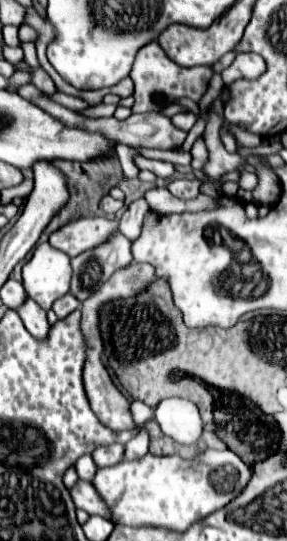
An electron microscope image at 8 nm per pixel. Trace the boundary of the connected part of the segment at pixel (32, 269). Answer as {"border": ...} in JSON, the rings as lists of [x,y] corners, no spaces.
{"border":[[[49,242],[39,244],[35,248],[31,260],[23,266],[23,286],[25,286],[27,294],[29,294],[29,298],[33,298],[43,310],[51,310],[53,302],[69,292],[71,276],[73,276],[71,258],[67,254],[63,254],[61,250],[53,248]]]}

